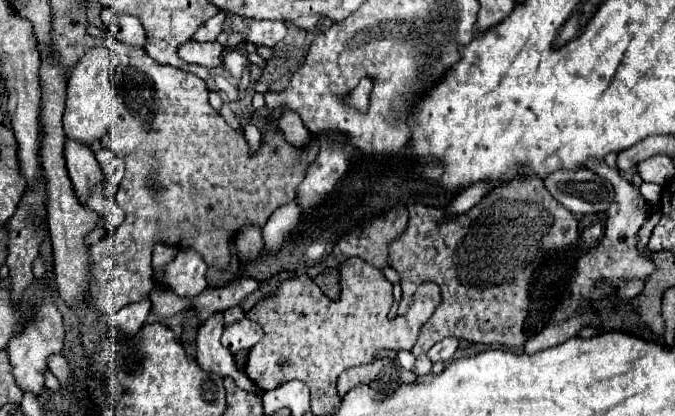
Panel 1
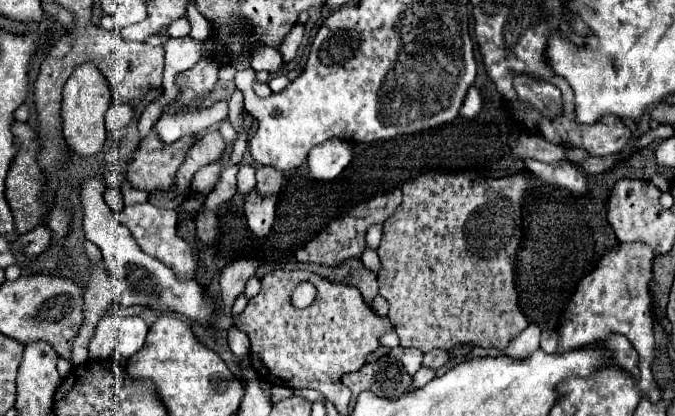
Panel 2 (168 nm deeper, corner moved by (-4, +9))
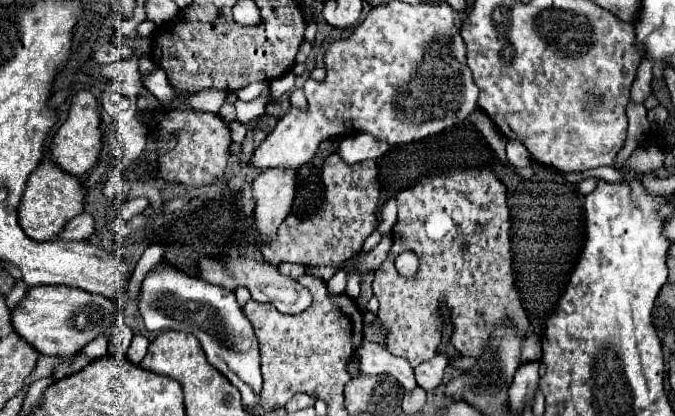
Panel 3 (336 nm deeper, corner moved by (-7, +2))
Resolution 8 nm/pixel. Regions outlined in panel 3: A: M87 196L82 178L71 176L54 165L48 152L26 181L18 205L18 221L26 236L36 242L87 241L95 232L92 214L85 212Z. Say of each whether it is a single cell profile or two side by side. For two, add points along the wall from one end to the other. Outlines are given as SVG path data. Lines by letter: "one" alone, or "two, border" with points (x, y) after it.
A: two, border (84, 212), (82, 211), (72, 217), (56, 236), (55, 240)

